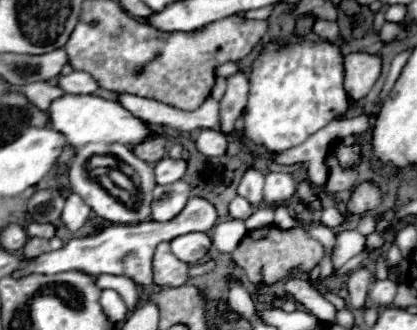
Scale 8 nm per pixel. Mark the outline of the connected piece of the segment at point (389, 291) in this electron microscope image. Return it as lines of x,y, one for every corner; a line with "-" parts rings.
387,278
387,280
375,280
371,284
371,290
369,290
369,298
377,304
377,306
389,306
393,302
397,294
397,282

